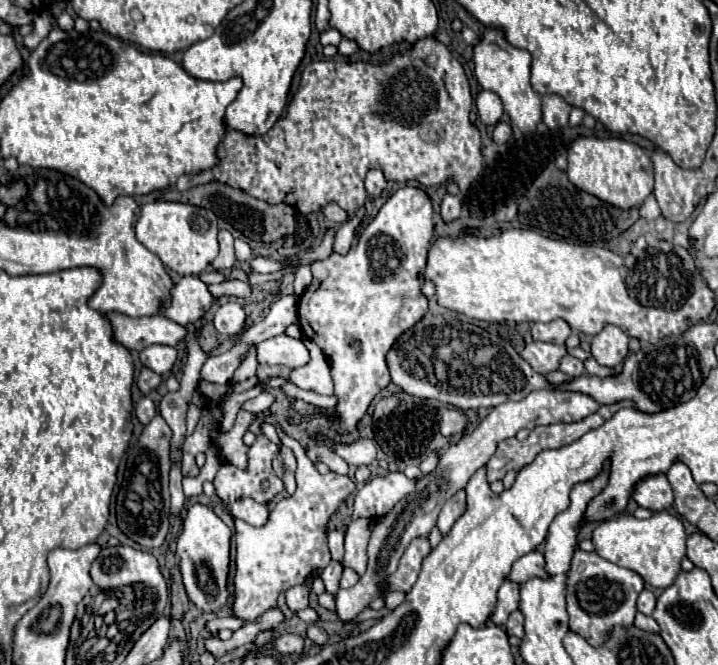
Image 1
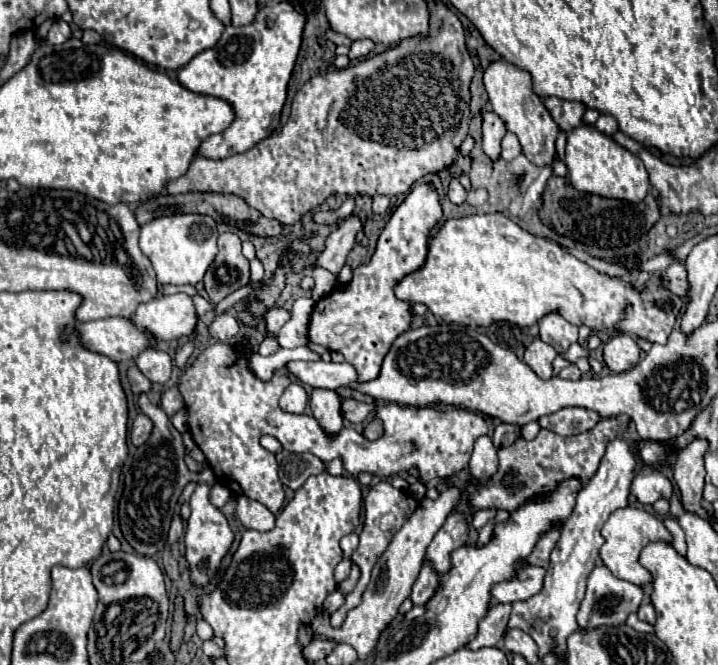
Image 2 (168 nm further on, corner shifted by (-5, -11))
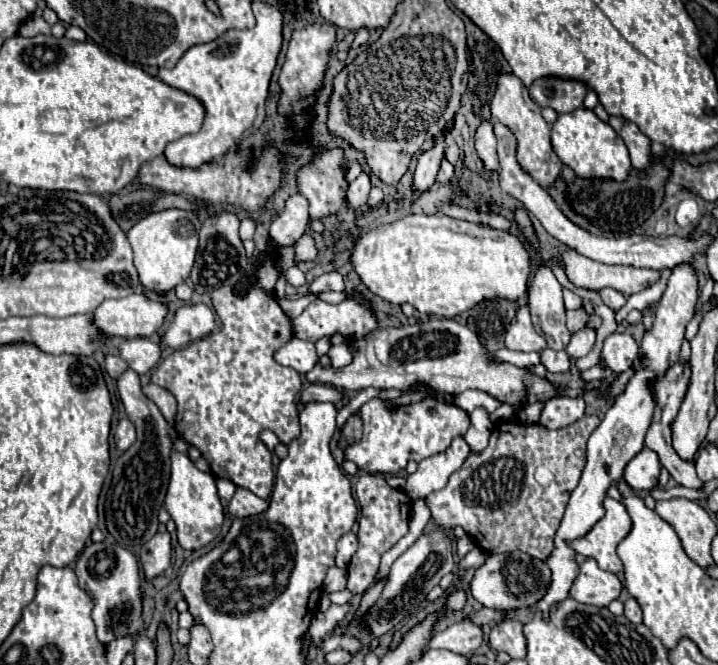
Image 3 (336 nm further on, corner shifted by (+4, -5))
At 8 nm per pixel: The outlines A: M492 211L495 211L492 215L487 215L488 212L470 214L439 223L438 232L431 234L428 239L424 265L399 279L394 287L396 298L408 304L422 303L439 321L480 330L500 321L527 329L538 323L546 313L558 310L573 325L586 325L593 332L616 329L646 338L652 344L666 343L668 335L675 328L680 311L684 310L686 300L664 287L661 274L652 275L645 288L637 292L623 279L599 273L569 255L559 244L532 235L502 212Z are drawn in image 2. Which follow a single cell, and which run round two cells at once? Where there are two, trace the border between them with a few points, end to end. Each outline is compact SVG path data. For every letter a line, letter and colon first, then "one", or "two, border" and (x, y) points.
A: one

